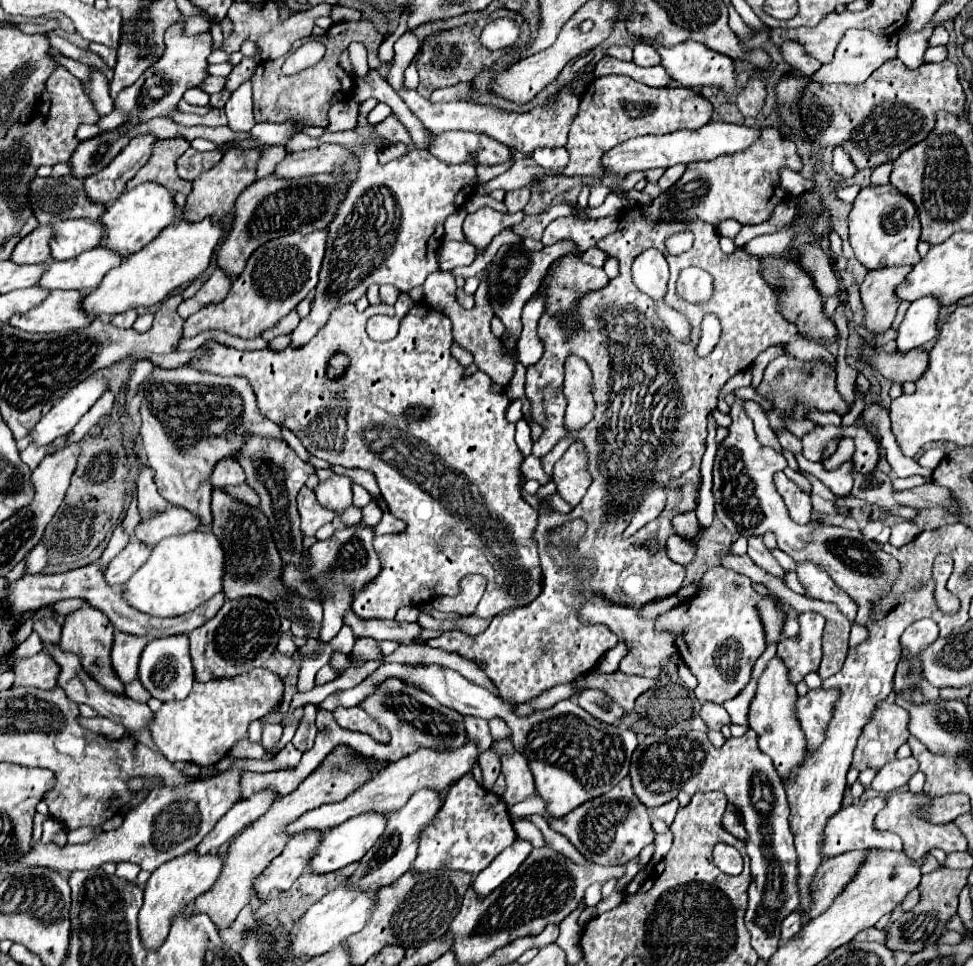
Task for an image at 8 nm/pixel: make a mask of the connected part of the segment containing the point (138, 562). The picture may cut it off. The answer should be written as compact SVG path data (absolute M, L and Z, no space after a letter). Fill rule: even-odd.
M131 539L127 547L107 565L105 569L105 581L107 585L123 585L129 581L131 573L135 573L151 555L151 549L147 545L141 545L137 539Z

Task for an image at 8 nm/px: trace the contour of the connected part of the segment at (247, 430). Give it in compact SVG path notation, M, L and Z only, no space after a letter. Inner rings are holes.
M155 367L153 373L141 383L139 387L141 397L141 427L139 435L143 441L143 449L149 461L149 467L155 471L155 485L167 503L173 507L185 507L195 517L199 517L201 525L211 523L211 489L209 475L217 461L223 457L231 457L233 451L241 449L243 441L251 433L269 435L275 439L281 439L281 429L257 407L255 393L247 379L235 379L235 377L219 377L211 375L207 371L195 371L195 367L177 367L177 369L163 369Z

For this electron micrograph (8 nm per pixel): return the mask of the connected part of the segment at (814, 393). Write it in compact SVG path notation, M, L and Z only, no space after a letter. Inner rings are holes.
M781 355L769 363L761 385L757 387L757 393L763 397L769 397L775 403L775 411L767 413L771 427L785 429L785 423L781 419L783 415L805 419L807 405L817 405L821 411L835 411L839 415L847 413L847 403L841 399L835 387L835 371L825 363L803 363L803 361L793 359L791 355ZM801 367L811 367L811 375L805 375Z

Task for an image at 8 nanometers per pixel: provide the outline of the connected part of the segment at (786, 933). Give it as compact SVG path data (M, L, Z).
M791 913L783 919L781 923L781 941L789 941L793 935L797 935L801 929L801 915L799 913Z

